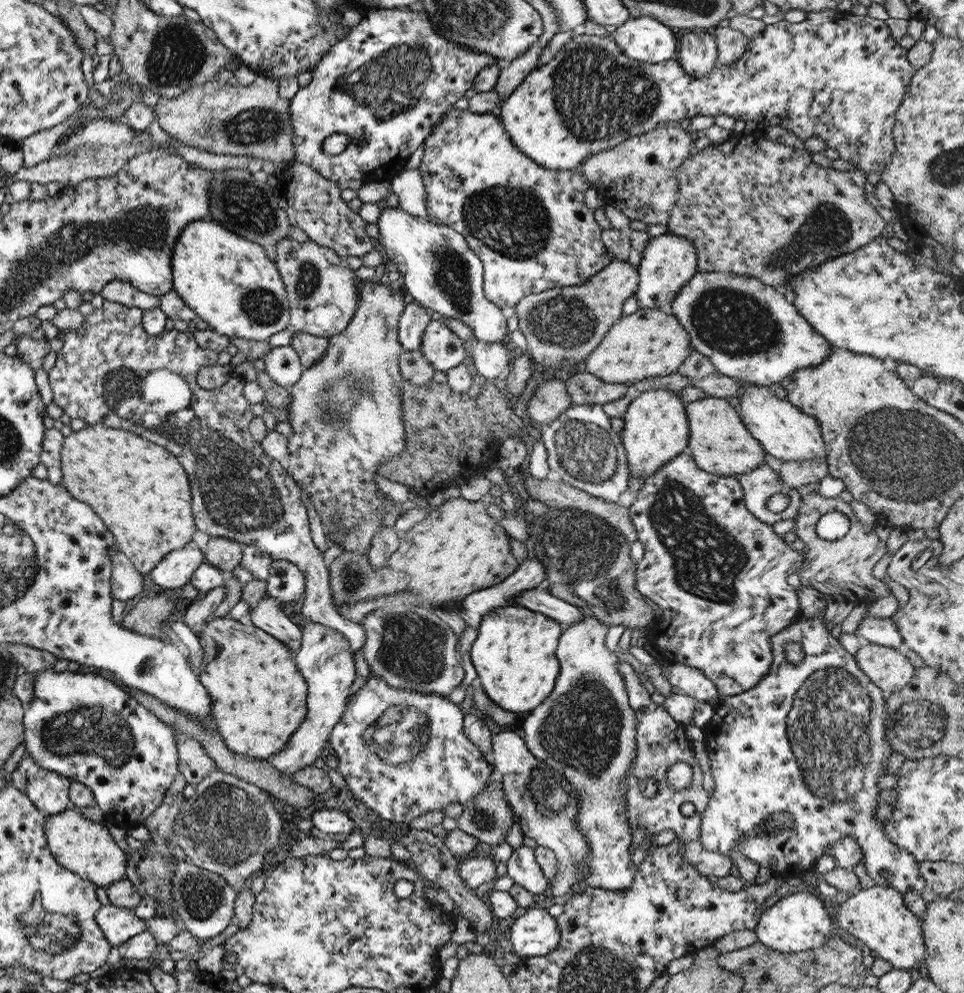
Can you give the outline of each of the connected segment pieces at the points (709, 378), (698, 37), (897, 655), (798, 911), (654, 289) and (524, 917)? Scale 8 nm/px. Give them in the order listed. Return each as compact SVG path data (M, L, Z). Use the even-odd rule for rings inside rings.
M691 349L676 372L687 377L691 386L700 388L709 397L727 399L739 396L744 382L719 374L701 353Z
M684 30L677 46L678 63L687 76L703 77L716 64L716 44L705 30Z
M869 642L861 643L854 660L864 676L886 695L900 691L916 670L902 650Z
M812 890L786 894L761 912L753 932L757 941L773 950L784 953L806 951L823 945L834 936L831 915L831 907Z
M670 232L651 237L641 251L641 262L637 267L638 283L633 295L640 308L658 309L663 304L669 304L673 296L677 296L681 286L687 284L696 274L696 257L695 248L682 237L674 236Z
M536 903L527 907L509 928L509 944L521 959L549 955L557 943L555 918Z

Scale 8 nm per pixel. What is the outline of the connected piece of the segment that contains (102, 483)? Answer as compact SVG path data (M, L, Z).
M97 423L86 425L79 431L71 431L63 437L59 458L62 477L60 485L69 492L69 496L88 504L101 518L117 542L118 551L131 561L139 574L149 573L167 553L191 541L196 526L191 514L187 476L181 464L177 464L177 460L161 446L129 434L129 431Z

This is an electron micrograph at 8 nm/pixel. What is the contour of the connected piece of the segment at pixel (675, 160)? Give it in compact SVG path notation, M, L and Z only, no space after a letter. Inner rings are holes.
M661 122L651 132L641 136L633 136L605 150L585 158L579 164L579 171L587 181L587 188L594 187L596 192L603 195L602 199L609 205L619 209L630 220L640 220L649 225L665 225L669 212L673 207L677 194L677 167L695 151L694 135L688 131L685 123Z

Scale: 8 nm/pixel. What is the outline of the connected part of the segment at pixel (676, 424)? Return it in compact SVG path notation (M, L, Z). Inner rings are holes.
M647 389L629 401L622 416L622 442L630 476L643 476L646 480L651 473L687 449L688 424L685 407L675 391Z

